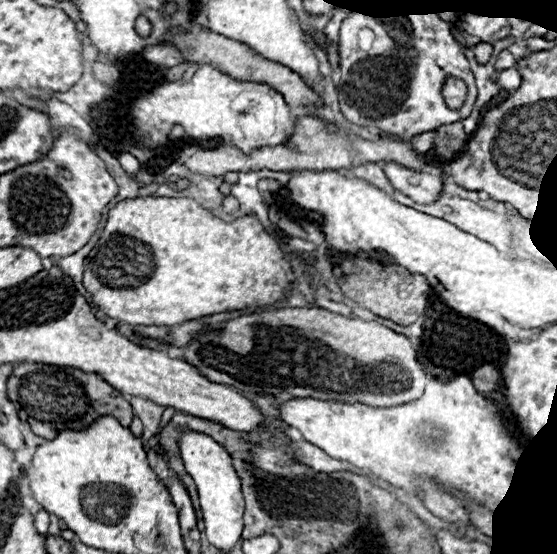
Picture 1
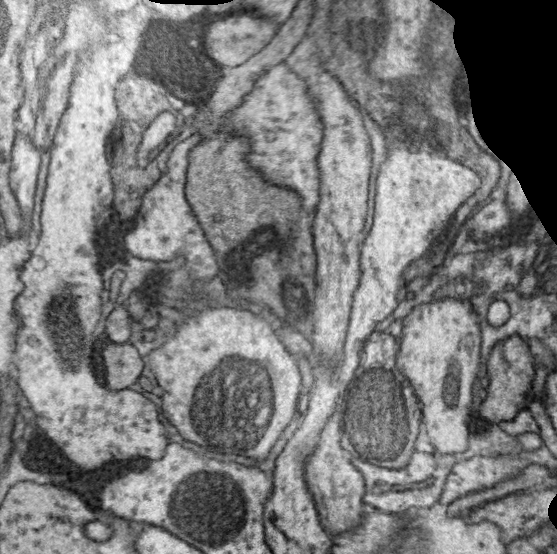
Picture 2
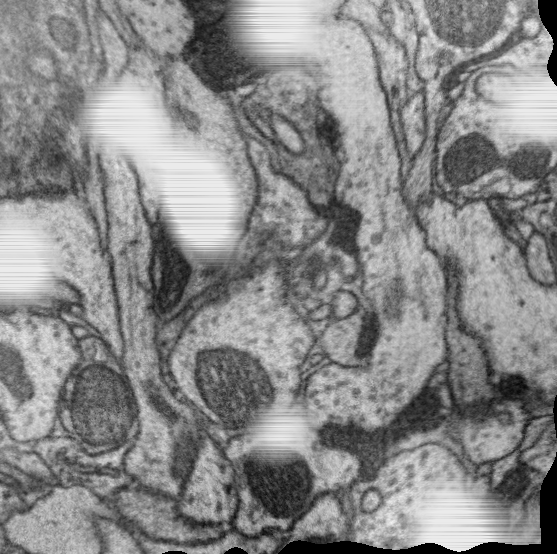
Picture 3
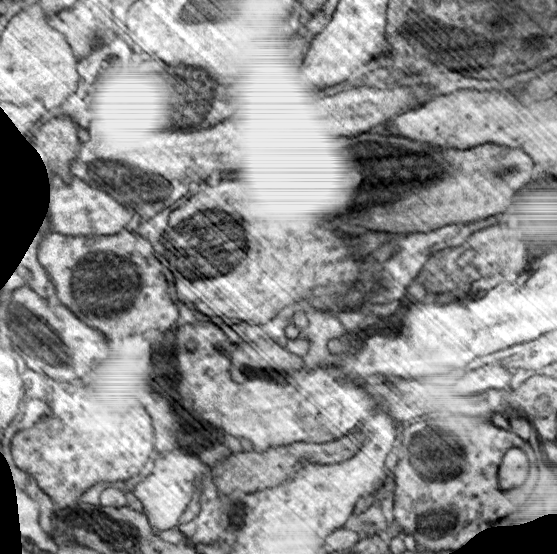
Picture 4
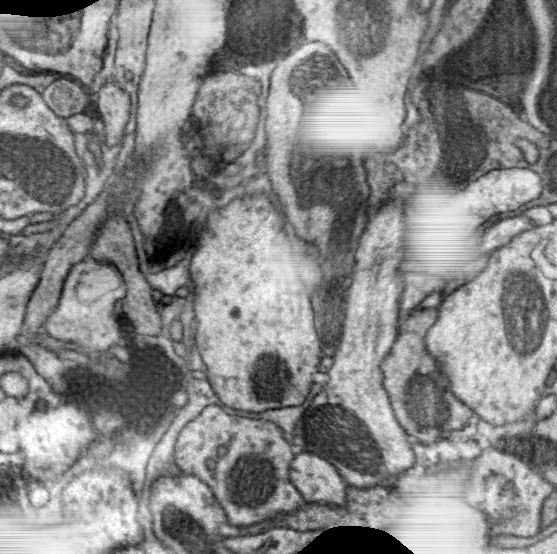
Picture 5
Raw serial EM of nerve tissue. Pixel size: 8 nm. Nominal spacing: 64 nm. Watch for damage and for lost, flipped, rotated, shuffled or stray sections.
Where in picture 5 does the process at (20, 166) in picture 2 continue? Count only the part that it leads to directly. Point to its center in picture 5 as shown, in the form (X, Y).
(113, 104)

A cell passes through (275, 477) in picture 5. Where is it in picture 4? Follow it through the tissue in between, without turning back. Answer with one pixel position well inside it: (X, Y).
(114, 283)

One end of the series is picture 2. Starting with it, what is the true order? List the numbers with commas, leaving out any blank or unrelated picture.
2, 3, 4, 1, 5

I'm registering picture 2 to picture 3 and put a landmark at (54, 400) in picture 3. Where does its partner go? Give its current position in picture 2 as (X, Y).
(421, 406)

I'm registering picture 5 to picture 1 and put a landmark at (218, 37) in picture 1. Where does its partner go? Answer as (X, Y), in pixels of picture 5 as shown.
(25, 332)

